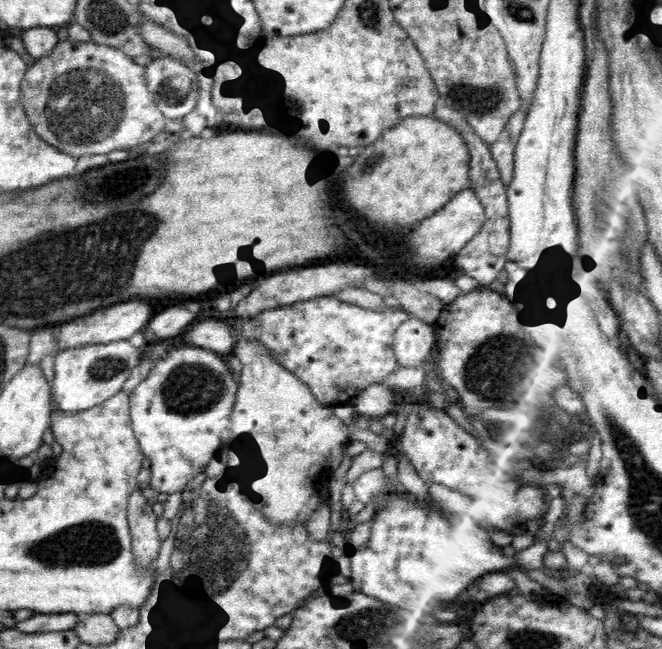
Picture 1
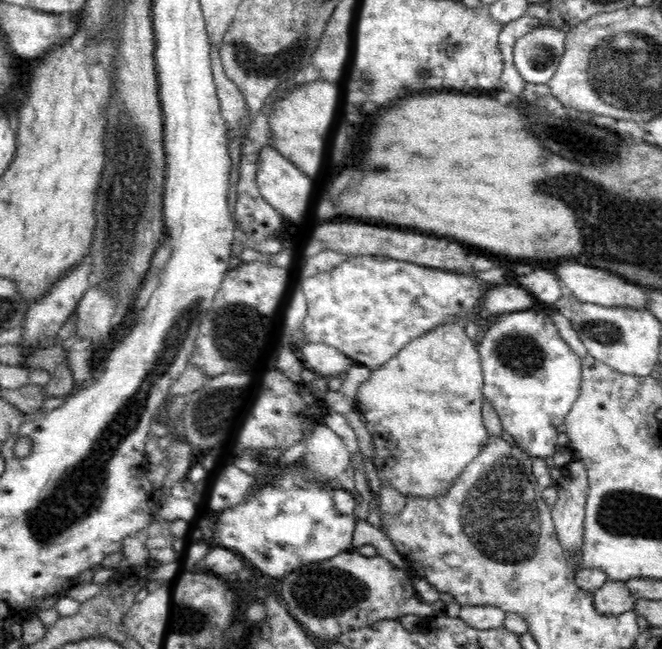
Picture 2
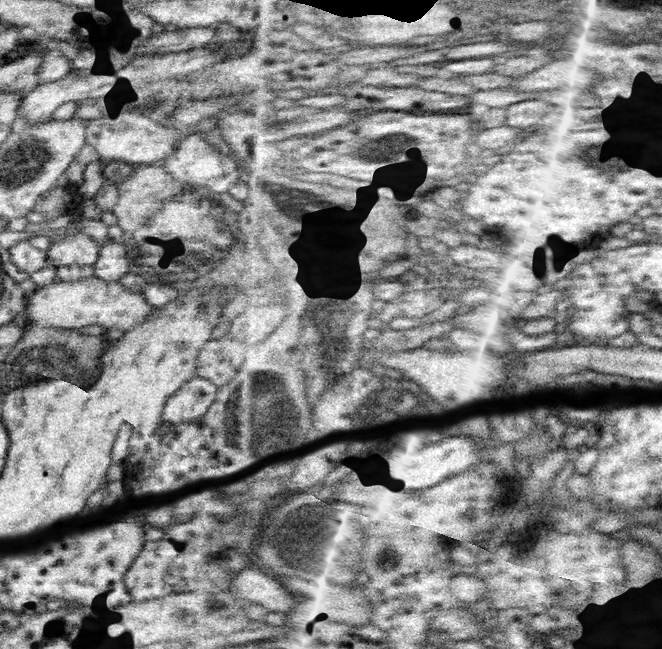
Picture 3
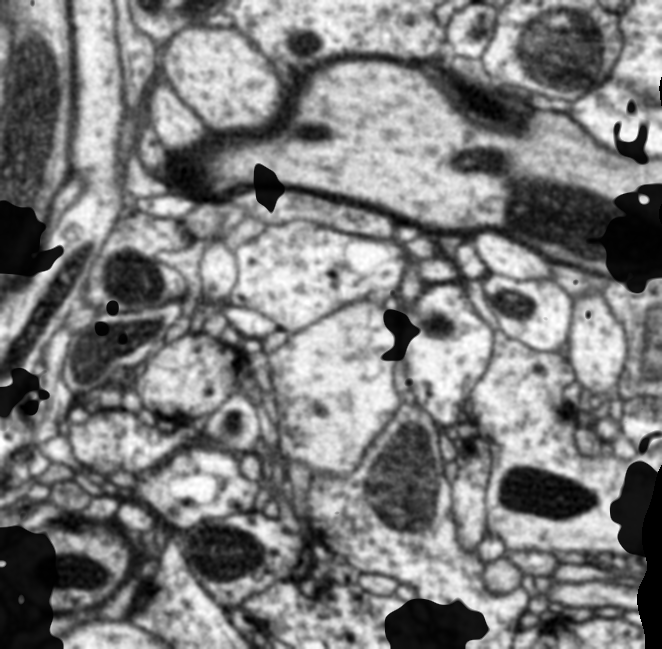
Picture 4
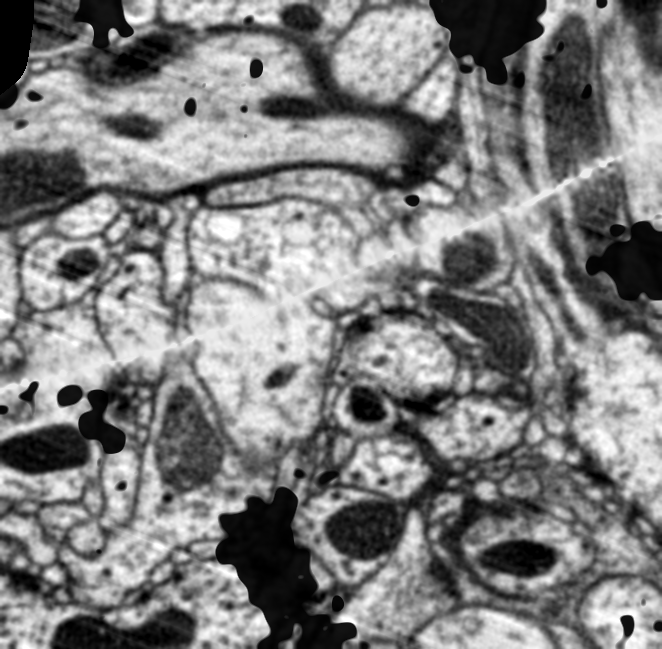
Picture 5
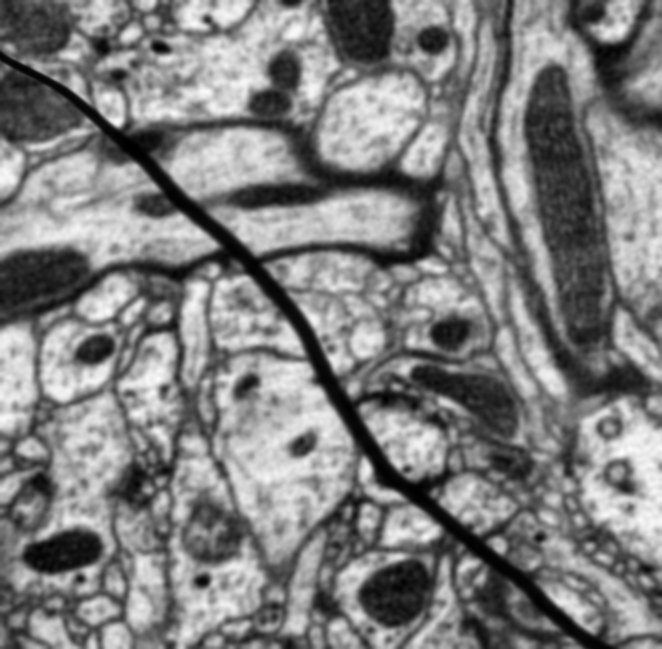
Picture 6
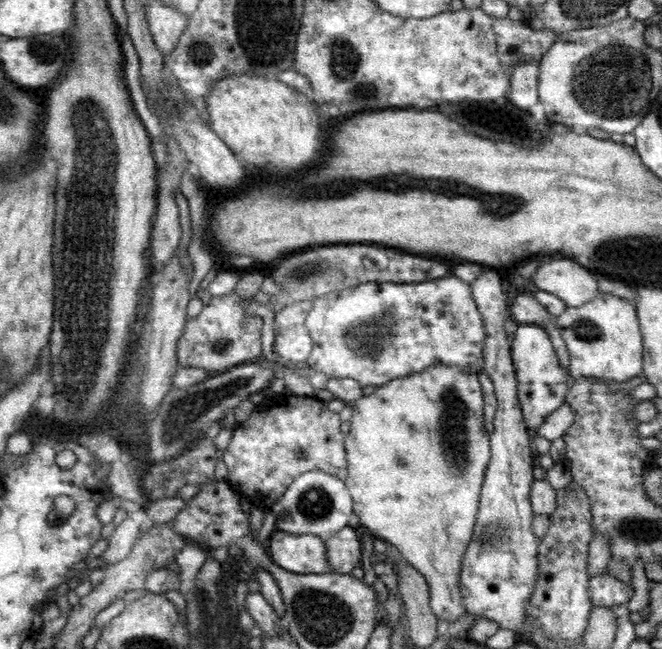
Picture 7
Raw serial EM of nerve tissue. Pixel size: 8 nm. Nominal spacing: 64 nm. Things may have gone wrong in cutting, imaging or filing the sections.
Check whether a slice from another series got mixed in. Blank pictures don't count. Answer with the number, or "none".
3

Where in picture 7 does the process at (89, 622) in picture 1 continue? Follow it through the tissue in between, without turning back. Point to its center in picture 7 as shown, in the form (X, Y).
(597, 637)

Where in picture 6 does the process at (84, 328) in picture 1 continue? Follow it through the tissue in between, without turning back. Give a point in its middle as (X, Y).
(100, 304)

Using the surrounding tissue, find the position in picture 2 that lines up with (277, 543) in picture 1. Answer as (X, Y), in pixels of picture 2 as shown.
(431, 507)

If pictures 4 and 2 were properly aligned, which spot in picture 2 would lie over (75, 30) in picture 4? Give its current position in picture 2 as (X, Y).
(166, 87)

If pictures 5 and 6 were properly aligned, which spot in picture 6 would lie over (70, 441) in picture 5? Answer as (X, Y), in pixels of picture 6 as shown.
(88, 538)

